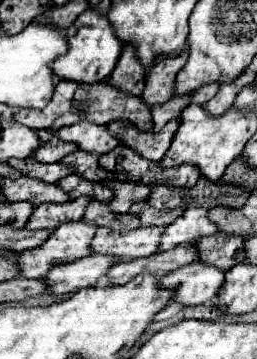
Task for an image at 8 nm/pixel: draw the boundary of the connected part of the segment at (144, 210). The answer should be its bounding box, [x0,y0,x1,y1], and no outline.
[131,201,185,225]

